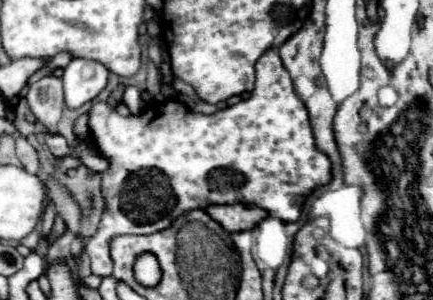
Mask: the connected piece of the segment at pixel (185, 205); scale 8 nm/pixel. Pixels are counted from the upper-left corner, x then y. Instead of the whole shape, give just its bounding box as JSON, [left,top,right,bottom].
[87,49,331,275]

